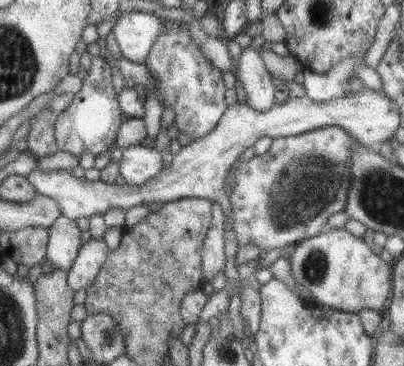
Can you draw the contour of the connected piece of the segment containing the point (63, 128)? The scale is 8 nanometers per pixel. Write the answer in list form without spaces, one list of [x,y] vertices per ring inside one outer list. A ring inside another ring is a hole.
[[[103,55],[94,57],[88,77],[84,79],[84,87],[76,94],[72,105],[59,117],[56,137],[60,150],[75,153],[81,159],[85,151],[99,156],[109,148],[115,148],[119,131],[124,125],[124,114],[120,94],[117,94],[113,84],[113,66]]]

